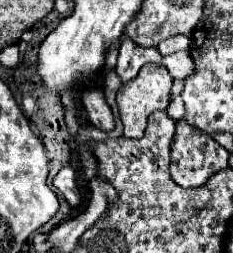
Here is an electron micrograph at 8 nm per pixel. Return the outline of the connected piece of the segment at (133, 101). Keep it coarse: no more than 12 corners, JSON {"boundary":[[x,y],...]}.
{"boundary":[[145,65],[117,91],[123,137],[143,137],[147,117],[167,109],[173,79]]}

